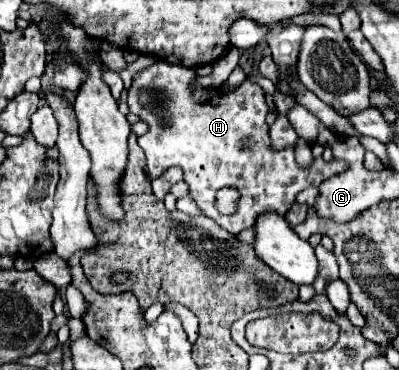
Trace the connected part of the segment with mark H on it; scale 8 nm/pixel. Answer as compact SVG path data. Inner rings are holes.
M163 63L155 73L139 75L129 89L129 109L149 123L149 131L137 137L139 147L147 157L147 175L155 177L155 171L179 165L185 173L185 181L191 187L191 197L199 209L211 217L217 225L229 233L239 233L253 227L255 217L263 209L273 209L281 215L289 211L295 203L295 195L307 185L319 185L323 179L341 173L347 165L343 161L331 159L323 161L321 157L313 161L311 169L303 171L293 157L293 147L283 151L271 151L269 147L269 129L265 123L267 105L265 93L257 83L245 81L233 93L225 95L217 89L189 87L189 81L195 77L191 69L179 69L177 65ZM140 89L155 89L164 96L157 108L145 107L139 103ZM153 109L163 109L163 116L170 121L169 125L159 129L159 121ZM247 139L241 147L241 141ZM223 187L235 187L241 197L237 201L237 211L233 215L223 215L217 211L217 191Z

